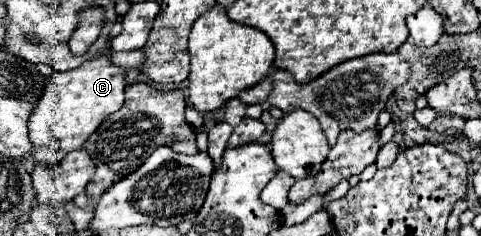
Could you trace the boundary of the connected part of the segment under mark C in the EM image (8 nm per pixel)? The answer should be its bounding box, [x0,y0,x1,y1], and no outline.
[28,52,126,166]

